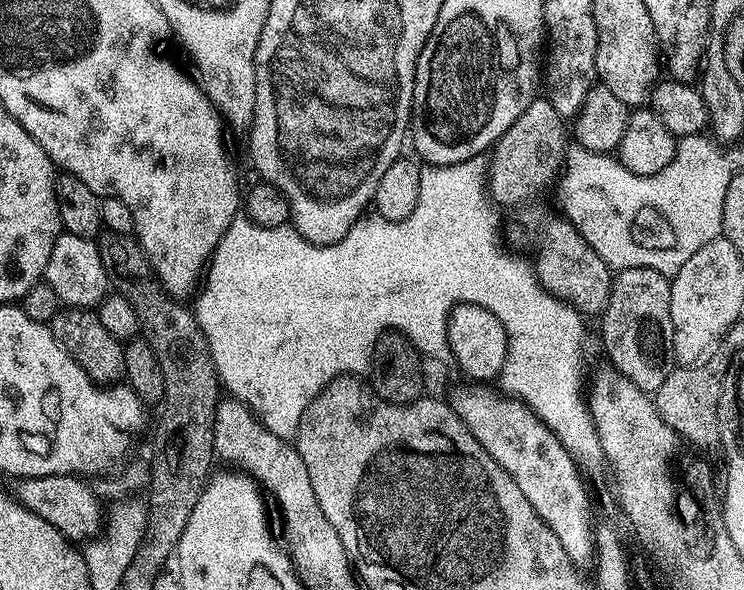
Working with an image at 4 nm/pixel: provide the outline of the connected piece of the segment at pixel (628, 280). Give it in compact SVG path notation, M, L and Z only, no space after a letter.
M621 268L615 273L610 302L599 317L604 352L615 371L644 392L654 394L673 370L674 322L670 318L669 277L649 268Z

